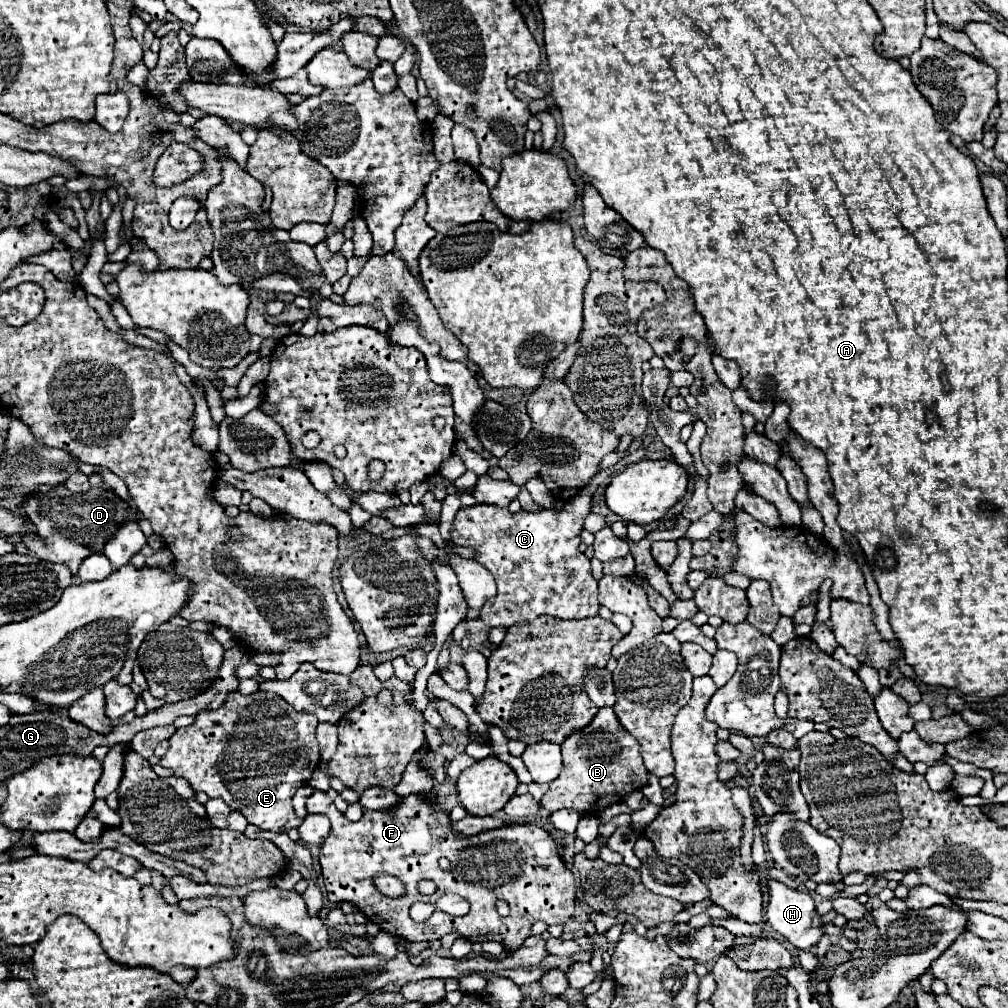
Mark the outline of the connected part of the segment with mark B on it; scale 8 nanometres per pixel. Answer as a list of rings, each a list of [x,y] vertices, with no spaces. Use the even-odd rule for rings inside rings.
[[[609,707],[599,709],[587,727],[565,737],[565,741],[561,743],[561,751],[561,773],[549,785],[549,791],[541,799],[541,807],[545,809],[545,813],[571,807],[577,809],[581,815],[597,815],[607,805],[619,803],[631,791],[641,789],[649,775],[643,765],[637,739],[621,727]]]

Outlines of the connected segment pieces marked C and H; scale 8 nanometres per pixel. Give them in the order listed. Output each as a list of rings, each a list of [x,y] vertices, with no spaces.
[[[640,449],[615,466],[596,474],[587,489],[581,489],[561,511],[543,509],[535,513],[511,513],[507,507],[479,503],[461,507],[451,523],[451,541],[455,547],[475,549],[473,559],[481,563],[497,583],[497,595],[481,609],[481,621],[487,627],[511,627],[517,621],[539,615],[553,615],[559,619],[595,617],[601,609],[597,601],[597,581],[591,575],[589,559],[579,551],[579,533],[591,507],[591,495],[615,471],[622,471],[629,463],[644,459]]]
[[[763,877],[763,883],[767,885],[767,893],[769,893],[769,903],[767,903],[767,921],[769,925],[781,933],[783,937],[787,937],[797,949],[809,949],[811,945],[815,945],[821,939],[821,919],[815,911],[815,901],[809,893],[801,891],[801,889],[791,889],[785,883],[777,881],[777,879],[769,879]]]

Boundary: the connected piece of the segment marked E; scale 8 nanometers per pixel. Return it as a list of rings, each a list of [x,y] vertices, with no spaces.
[[[255,691],[251,695],[229,693],[225,703],[219,709],[203,709],[195,715],[195,723],[181,727],[169,739],[169,749],[161,757],[161,767],[173,769],[177,777],[183,777],[191,783],[195,791],[203,791],[209,797],[223,799],[233,811],[245,815],[251,825],[257,825],[265,831],[289,831],[301,825],[301,819],[295,815],[291,797],[295,791],[311,779],[311,773],[319,765],[319,747],[315,741],[317,717],[313,713],[295,711],[275,693]]]

